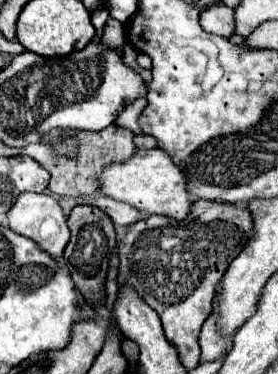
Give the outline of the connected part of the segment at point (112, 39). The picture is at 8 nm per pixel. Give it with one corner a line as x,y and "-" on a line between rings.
109,18
109,22
105,24
105,30
103,30
101,42
103,42
107,48
123,50
123,46
127,44
127,32
125,32
125,26
123,26
119,20

